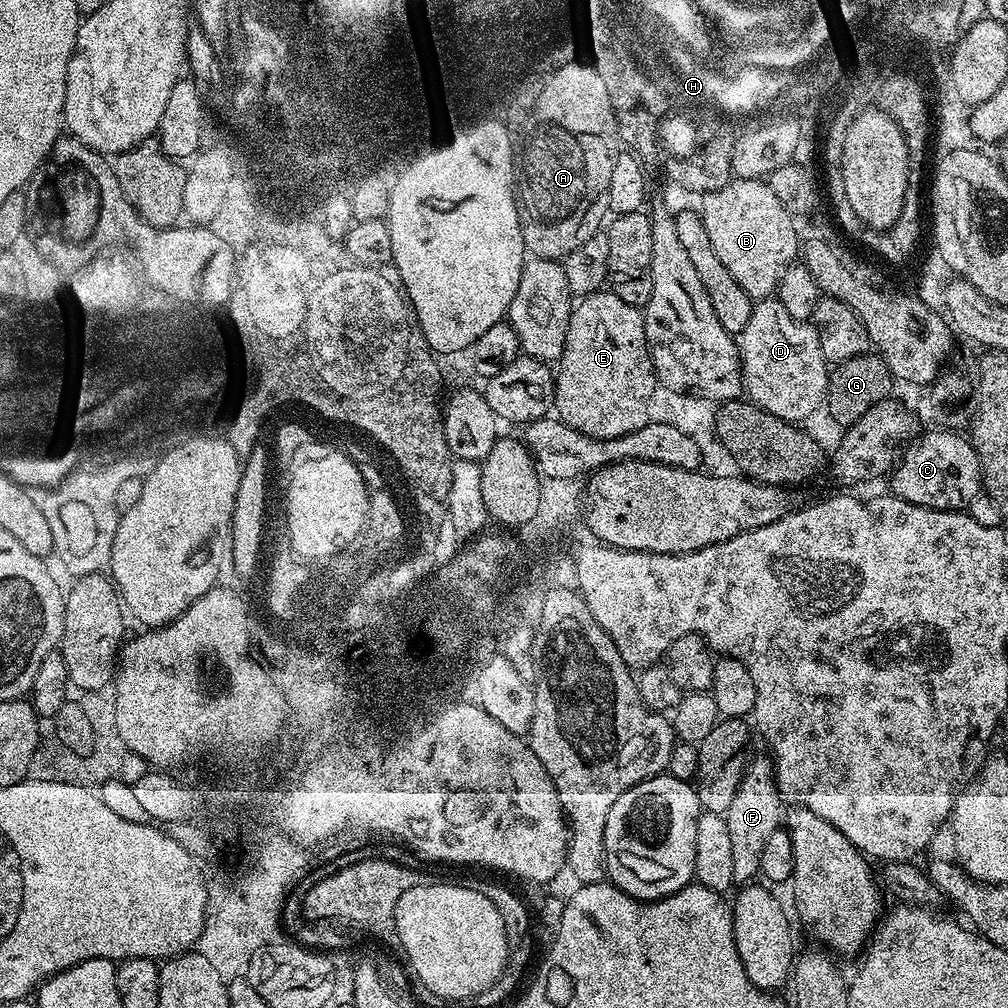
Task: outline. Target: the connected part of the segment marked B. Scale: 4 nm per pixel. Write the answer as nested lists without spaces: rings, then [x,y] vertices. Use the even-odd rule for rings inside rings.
[[[729,180],[726,186],[722,186],[713,192],[703,193],[704,208],[699,209],[702,222],[706,226],[706,235],[710,238],[710,246],[714,246],[714,254],[722,261],[722,266],[730,270],[730,278],[746,290],[753,301],[763,300],[775,293],[776,287],[780,284],[780,275],[785,268],[793,263],[798,256],[798,240],[796,244],[796,228],[794,218],[778,202],[774,190],[764,180]]]

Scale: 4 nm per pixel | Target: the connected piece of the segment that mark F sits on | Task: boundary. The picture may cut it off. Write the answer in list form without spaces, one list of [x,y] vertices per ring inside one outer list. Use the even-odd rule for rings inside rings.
[[[753,759],[744,769],[744,777],[738,786],[738,794],[734,794],[734,802],[730,802],[724,816],[726,826],[730,826],[730,847],[734,865],[734,885],[751,884],[760,876],[762,849],[770,834],[782,826],[782,797],[776,788],[776,773],[771,759]]]

